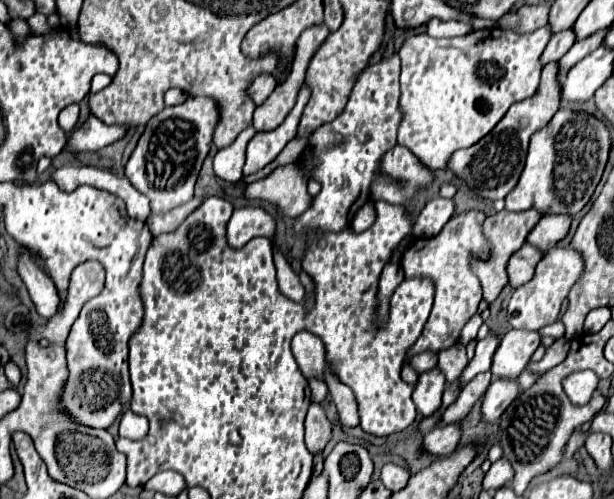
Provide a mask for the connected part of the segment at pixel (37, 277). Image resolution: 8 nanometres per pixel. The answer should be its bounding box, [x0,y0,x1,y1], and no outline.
[18,256,60,318]

